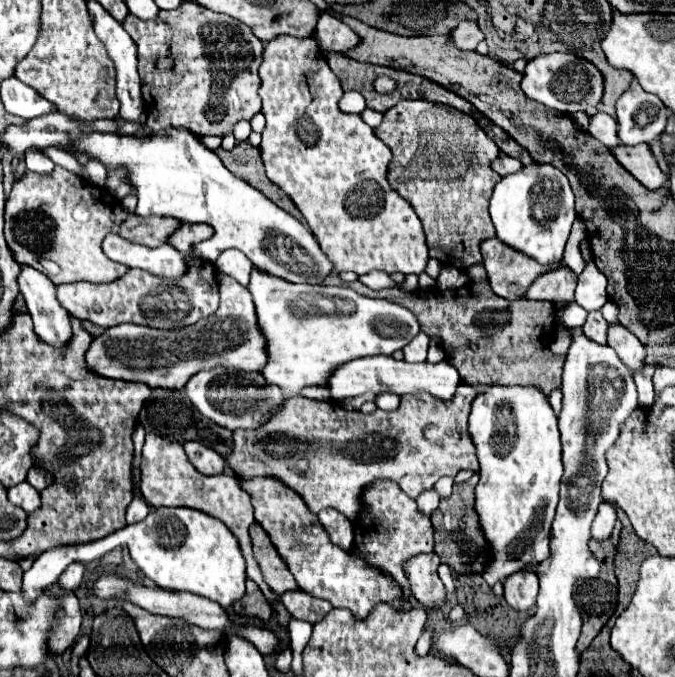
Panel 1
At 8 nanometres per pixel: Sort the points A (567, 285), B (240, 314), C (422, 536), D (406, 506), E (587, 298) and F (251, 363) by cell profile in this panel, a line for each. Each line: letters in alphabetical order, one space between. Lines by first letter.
A
B F
C D
E

